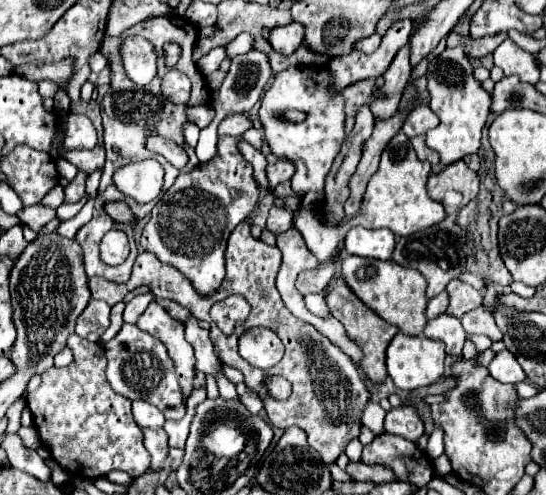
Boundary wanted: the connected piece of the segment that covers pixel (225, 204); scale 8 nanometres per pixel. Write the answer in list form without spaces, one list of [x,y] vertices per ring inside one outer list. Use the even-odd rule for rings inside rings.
[[[219,136],[217,156],[189,174],[179,174],[175,184],[157,200],[147,222],[141,246],[157,254],[161,262],[177,266],[207,296],[223,282],[225,244],[231,230],[255,210],[261,192],[255,186],[251,166],[239,152],[239,136]]]

